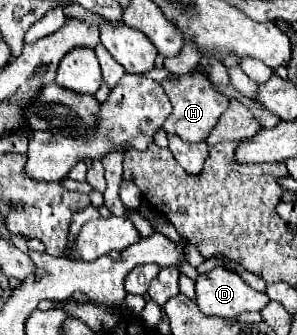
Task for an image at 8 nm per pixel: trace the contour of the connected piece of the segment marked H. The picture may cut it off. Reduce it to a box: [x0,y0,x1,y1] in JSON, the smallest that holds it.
[163,71,229,141]

